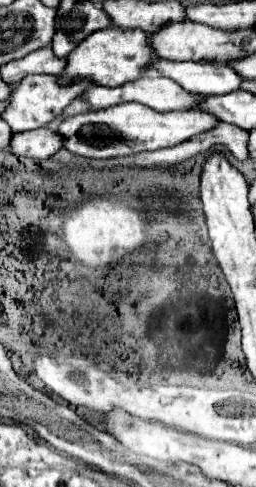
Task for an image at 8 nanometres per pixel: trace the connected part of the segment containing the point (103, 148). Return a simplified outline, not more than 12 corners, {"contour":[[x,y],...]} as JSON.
{"contour":[[135,102],[65,118],[63,148],[119,158],[215,126],[199,110]]}

